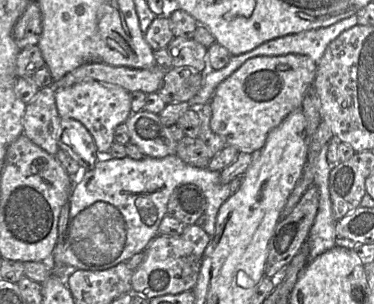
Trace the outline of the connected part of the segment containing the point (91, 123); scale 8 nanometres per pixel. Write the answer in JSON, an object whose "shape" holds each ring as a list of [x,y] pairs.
{"shape":[[[86,80],[67,88],[56,89],[55,101],[61,118],[77,120],[87,128],[101,156],[108,155],[114,143],[116,127],[125,123],[132,114],[130,92],[121,86],[108,85],[95,80]]]}

